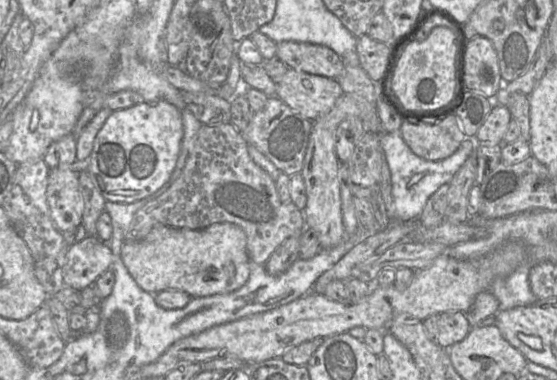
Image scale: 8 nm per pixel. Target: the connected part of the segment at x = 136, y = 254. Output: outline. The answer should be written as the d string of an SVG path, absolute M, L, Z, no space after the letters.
M229 222L204 229L156 224L142 240L124 242L121 258L137 284L151 294L174 290L205 297L231 293L246 284L253 266L246 246L244 230Z

